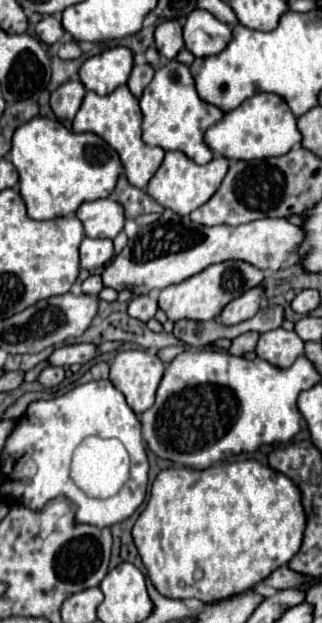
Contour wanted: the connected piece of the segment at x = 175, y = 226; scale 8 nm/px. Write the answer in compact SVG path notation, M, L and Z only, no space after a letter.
M175 217L171 221L159 219L141 227L137 237L129 239L125 249L103 269L101 279L105 287L113 287L115 291L129 289L135 295L145 295L151 289L181 283L187 277L201 273L205 267L229 259L241 259L265 273L273 273L299 259L299 247L305 241L305 235L303 227L293 225L289 219L257 219L255 223L237 227L205 227L187 217Z

